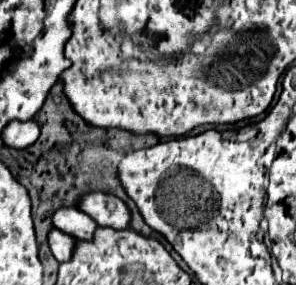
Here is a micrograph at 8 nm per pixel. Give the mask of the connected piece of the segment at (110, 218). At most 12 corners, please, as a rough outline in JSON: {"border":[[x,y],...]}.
{"border":[[102,191],[82,195],[78,209],[100,227],[130,227],[128,205]]}

